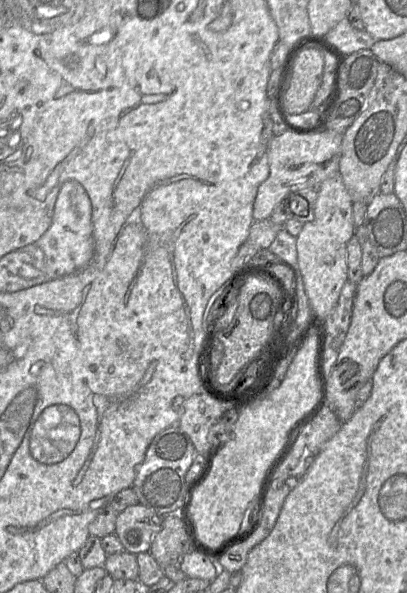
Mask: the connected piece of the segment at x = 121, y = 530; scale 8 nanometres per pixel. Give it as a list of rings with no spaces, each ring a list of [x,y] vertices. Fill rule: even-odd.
[[[139,503],[128,506],[117,515],[114,534],[125,551],[135,555],[149,552],[152,538],[163,526],[163,517]]]

